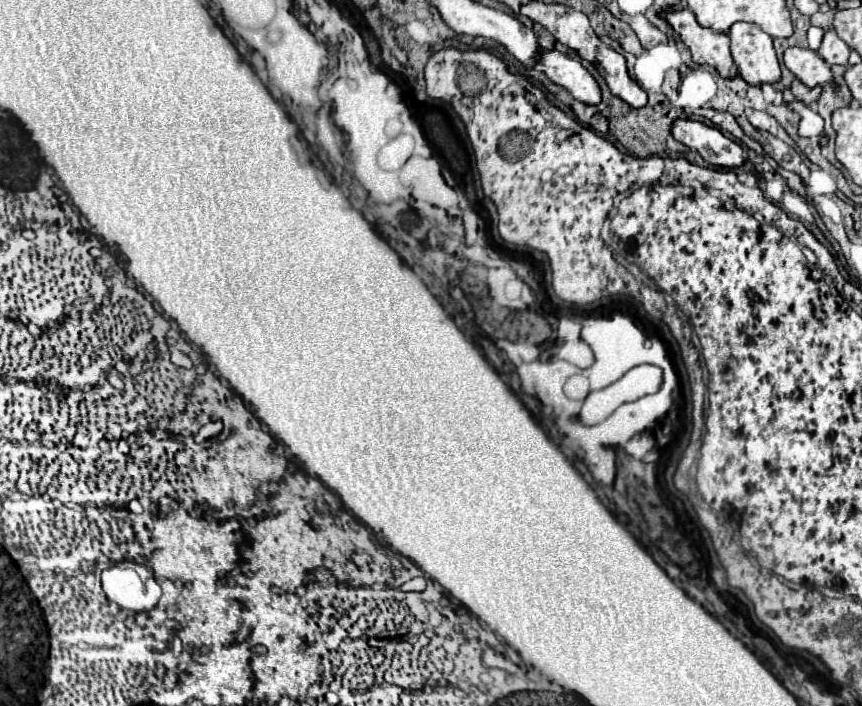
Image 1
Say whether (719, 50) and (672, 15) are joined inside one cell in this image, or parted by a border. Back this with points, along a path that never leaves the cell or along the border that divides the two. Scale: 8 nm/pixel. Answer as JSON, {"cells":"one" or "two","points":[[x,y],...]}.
{"cells":"one","points":[[722,53],[713,53],[693,26]]}

